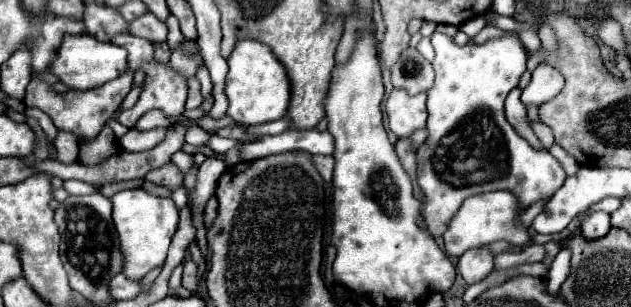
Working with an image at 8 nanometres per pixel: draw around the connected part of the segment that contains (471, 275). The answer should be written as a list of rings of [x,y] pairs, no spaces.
[[[473,248],[459,258],[457,268],[467,284],[481,282],[493,272],[493,254],[487,248]]]

